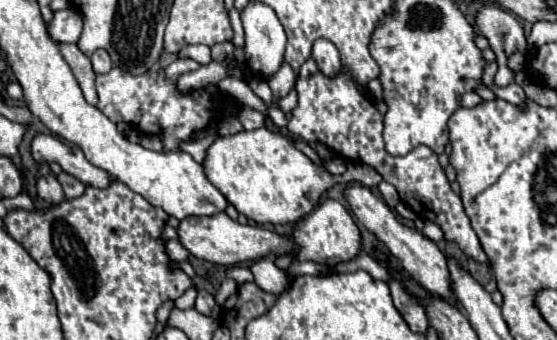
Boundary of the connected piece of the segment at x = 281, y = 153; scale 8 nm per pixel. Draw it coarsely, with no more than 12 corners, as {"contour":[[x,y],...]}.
{"contour":[[268,128],[218,136],[206,178],[246,218],[294,224],[340,176]]}

